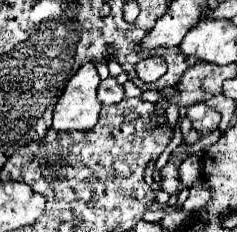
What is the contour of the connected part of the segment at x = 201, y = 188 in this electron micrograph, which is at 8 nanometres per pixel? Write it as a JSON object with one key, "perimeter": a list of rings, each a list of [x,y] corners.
{"perimeter":[[[203,180],[195,182],[195,184],[189,188],[189,192],[191,192],[191,194],[189,194],[189,198],[185,200],[185,204],[183,204],[183,210],[187,210],[187,212],[193,212],[193,210],[205,206],[207,200],[209,200],[209,196],[211,196],[209,186],[207,186]]]}

